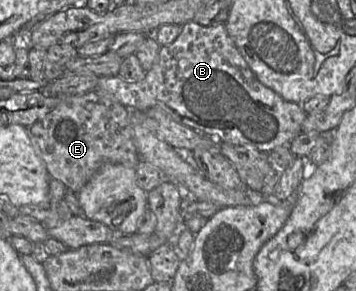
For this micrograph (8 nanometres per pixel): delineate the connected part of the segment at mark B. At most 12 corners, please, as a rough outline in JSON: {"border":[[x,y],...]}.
{"border":[[185,23],[142,81],[99,77],[158,107],[265,153],[302,133],[302,104],[257,79],[226,24]]}

